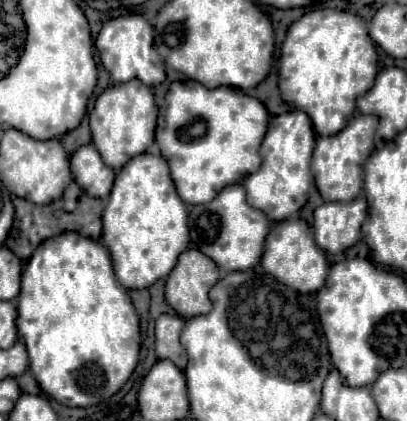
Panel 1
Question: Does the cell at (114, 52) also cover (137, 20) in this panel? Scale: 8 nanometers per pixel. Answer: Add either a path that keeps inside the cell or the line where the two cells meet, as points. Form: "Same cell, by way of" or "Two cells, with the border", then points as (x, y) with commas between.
Same cell, by way of (133, 41)

